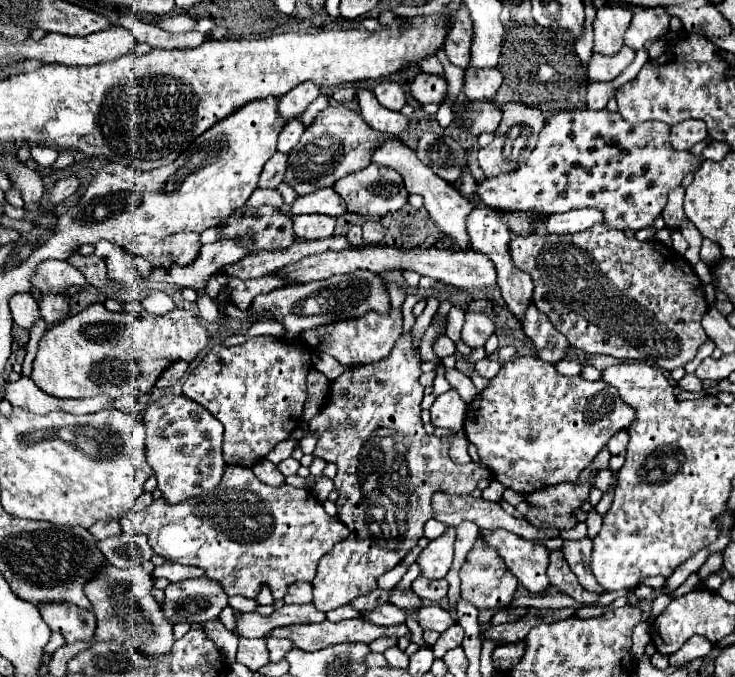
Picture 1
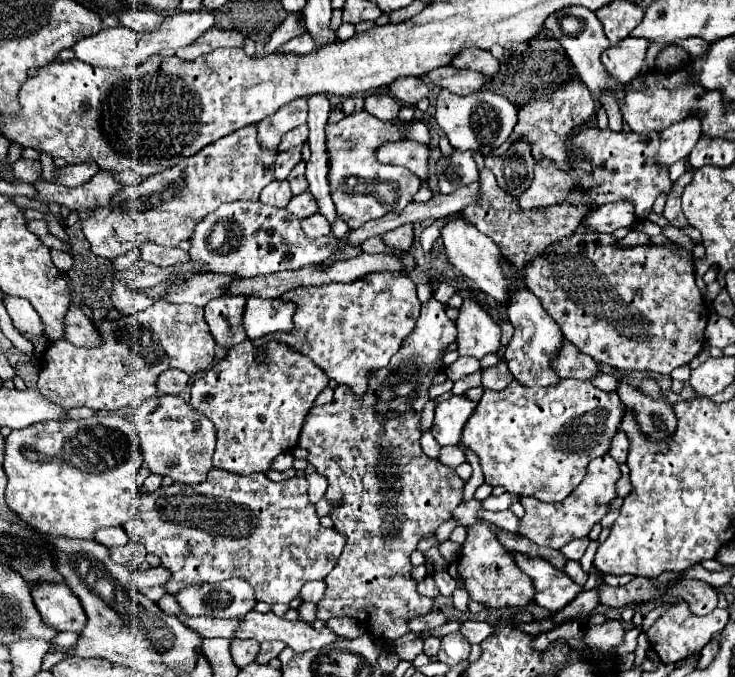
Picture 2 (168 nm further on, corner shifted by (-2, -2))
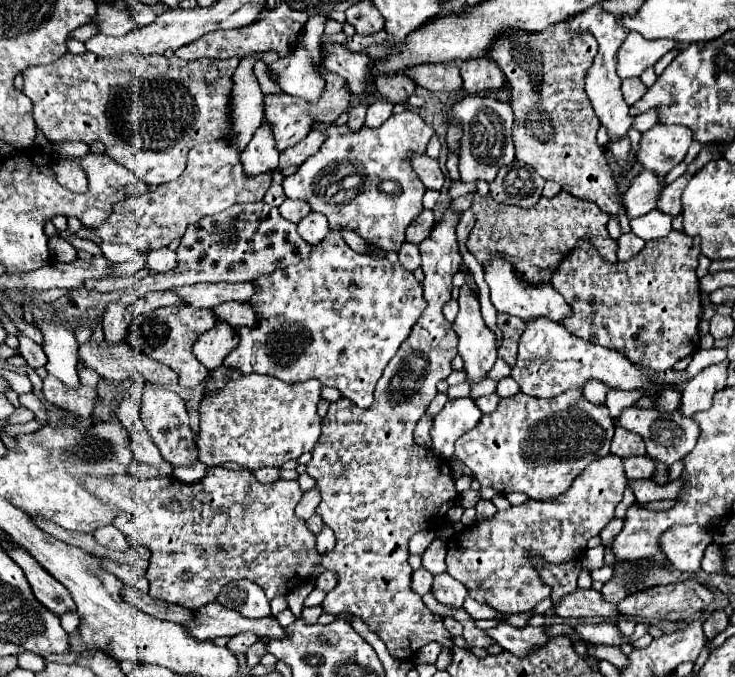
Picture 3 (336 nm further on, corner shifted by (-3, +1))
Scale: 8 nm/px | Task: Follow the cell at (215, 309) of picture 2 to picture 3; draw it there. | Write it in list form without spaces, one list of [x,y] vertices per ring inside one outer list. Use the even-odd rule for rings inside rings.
[[[217,321],[213,329],[205,331],[197,343],[193,345],[193,353],[197,353],[197,359],[205,363],[207,369],[217,369],[223,365],[225,357],[237,347],[239,335],[235,327],[231,327],[225,321]]]

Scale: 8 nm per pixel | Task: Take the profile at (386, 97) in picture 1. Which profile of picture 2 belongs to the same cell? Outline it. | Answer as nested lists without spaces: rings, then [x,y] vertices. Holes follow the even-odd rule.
[[[370,94],[366,96],[364,110],[378,120],[394,120],[400,110],[400,102],[394,100],[390,94]]]

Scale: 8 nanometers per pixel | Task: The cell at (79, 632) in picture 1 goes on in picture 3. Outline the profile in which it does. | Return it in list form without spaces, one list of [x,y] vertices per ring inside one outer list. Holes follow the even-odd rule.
[[[1,541],[1,547],[23,569],[39,603],[43,603],[55,615],[75,611],[75,603],[73,603],[69,591],[53,575],[49,575],[25,549],[17,547],[15,543],[11,545],[9,541]]]

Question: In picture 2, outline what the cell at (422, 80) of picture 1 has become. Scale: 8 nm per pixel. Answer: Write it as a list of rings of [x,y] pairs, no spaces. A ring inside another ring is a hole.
[[[406,76],[406,78],[398,78],[396,82],[390,84],[390,94],[406,106],[414,106],[416,102],[420,102],[422,98],[428,96],[428,86],[424,84],[422,78]]]

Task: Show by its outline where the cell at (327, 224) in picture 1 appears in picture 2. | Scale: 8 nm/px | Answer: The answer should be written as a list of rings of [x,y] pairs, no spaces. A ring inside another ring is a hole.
[[[312,214],[312,216],[304,218],[302,220],[302,230],[310,238],[320,238],[320,236],[330,236],[332,234],[328,220],[320,214]]]

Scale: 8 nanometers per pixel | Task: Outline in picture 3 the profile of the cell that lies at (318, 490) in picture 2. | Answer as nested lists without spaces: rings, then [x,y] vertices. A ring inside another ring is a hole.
[[[313,487],[313,489],[307,491],[307,493],[303,495],[303,499],[299,501],[297,513],[299,513],[303,519],[309,519],[309,517],[315,513],[315,509],[317,509],[319,503],[321,503],[321,493],[319,493],[317,487]]]

